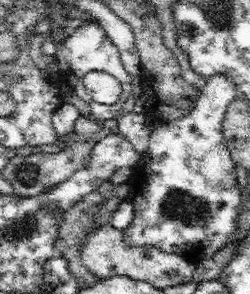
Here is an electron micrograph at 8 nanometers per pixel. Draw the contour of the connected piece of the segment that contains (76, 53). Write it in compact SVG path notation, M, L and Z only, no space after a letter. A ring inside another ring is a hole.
M89 20L87 23L79 26L76 30L71 30L70 36L68 36L61 46L57 48L54 57L54 67L67 74L67 82L73 88L74 94L90 105L92 118L103 121L112 120L114 117L119 116L119 112L122 110L123 104L126 102L126 98L128 98L128 94L133 94L131 85L132 78L128 74L128 71L123 67L119 48L110 40L107 32L97 21ZM90 70L107 72L120 81L120 84L122 85L122 94L116 101L116 104L103 105L92 100L92 97L86 92L85 84L83 83L84 75L88 74Z

